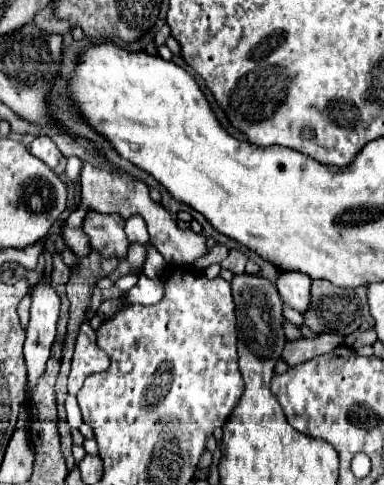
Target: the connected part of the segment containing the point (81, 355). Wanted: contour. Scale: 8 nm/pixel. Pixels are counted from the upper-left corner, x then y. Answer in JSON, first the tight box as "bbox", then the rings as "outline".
{"bbox":[69,321,109,395],"outline":[[[85,321],[79,329],[77,343],[75,343],[75,355],[71,363],[69,373],[69,393],[77,395],[83,387],[83,381],[99,371],[109,369],[109,355],[97,345],[97,333],[95,329]]]}

